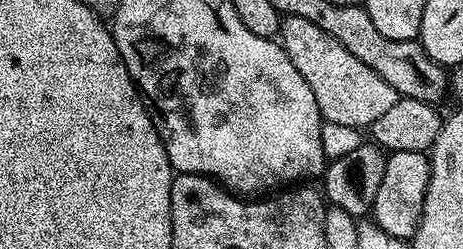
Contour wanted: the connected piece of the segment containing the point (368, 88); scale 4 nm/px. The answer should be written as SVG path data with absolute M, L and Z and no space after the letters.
M282 16L277 39L289 61L293 61L297 73L305 77L305 85L313 89L319 114L328 123L370 128L381 113L386 113L401 98L393 85L385 85L385 81L381 81L365 61L357 61L341 41L329 37L325 29L313 25L313 21L305 21L305 17Z

